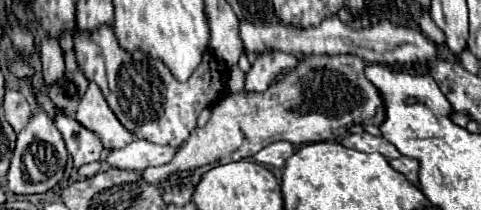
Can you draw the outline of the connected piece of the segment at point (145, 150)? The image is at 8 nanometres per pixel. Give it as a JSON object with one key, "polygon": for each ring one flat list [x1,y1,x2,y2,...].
{"polygon":[[134,138,128,146,120,150,112,150,108,156,108,164,114,168,142,172,148,166,162,166,162,164,172,162,176,150,178,148,160,146,160,144,152,144,152,142]]}

